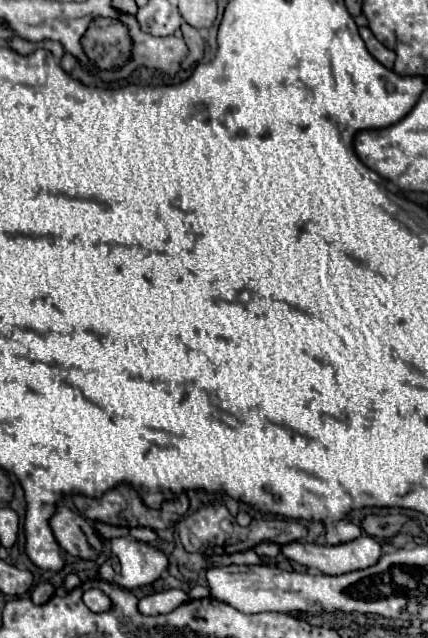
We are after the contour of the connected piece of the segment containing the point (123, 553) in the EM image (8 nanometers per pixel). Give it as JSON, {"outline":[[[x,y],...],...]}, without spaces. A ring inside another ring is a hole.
{"outline":[[[129,536],[115,538],[111,556],[101,564],[97,578],[131,590],[155,582],[167,566],[167,556],[155,546]]]}

